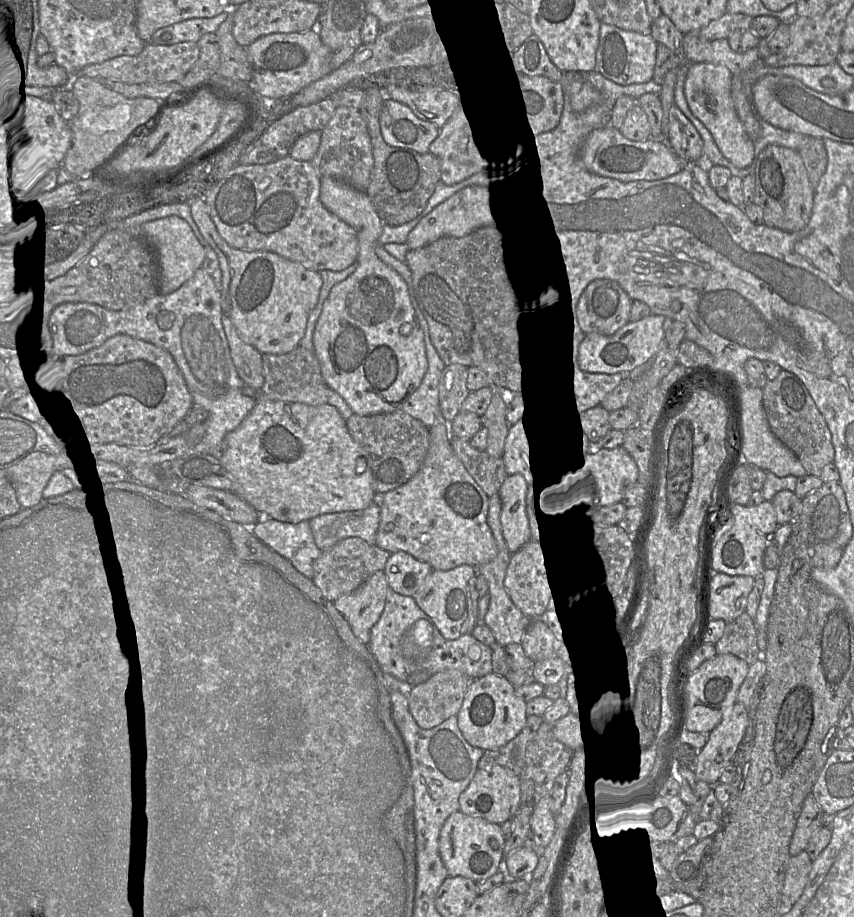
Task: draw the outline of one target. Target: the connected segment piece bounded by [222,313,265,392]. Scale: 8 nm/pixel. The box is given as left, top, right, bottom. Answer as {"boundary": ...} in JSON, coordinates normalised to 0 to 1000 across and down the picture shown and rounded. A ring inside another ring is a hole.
{"boundary":[[[261,341],[260,353],[270,389],[280,410],[288,421],[304,427],[310,415],[307,386],[281,369],[274,352],[265,341]]]}

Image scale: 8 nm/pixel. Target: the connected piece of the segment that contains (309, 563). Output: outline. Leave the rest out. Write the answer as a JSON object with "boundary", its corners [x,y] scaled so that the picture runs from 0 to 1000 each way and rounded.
{"boundary":[[[304,562],[293,578],[307,592],[340,612],[352,626],[367,629],[367,614],[377,601],[369,593],[361,567],[338,570]]]}

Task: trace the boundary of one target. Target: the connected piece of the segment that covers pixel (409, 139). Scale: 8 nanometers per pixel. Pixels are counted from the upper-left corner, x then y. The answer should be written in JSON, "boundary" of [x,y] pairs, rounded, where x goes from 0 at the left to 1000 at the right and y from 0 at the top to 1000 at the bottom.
{"boundary":[[[452,106],[444,131],[446,147],[456,159],[492,168],[501,167],[515,142],[508,135],[491,130],[477,115]]]}

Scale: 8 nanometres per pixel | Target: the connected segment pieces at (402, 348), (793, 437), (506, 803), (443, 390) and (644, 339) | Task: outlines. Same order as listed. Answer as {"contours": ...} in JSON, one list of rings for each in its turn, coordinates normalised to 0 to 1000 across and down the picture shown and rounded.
{"contours":[[[[389,193],[375,194],[375,219],[379,226],[411,246],[419,258],[419,279],[416,296],[393,310],[385,320],[367,363],[370,387],[378,413],[422,454],[468,447],[472,439],[492,421],[501,402],[496,363],[486,345],[474,305],[439,277],[448,242],[427,209]]],[[[915,403],[913,408],[906,414],[899,414],[892,425],[893,443],[903,470],[933,497],[946,518],[959,520],[963,511],[968,506],[977,505],[978,490],[968,461],[947,426],[931,408],[920,403]]],[[[585,834],[568,839],[560,838],[547,859],[537,868],[537,882],[541,887],[548,890],[563,891],[571,896],[584,900],[604,888],[608,877],[608,848],[600,840]]],[[[539,397],[523,398],[514,413],[513,434],[519,456],[527,461],[540,448],[540,442],[550,429],[547,423],[548,401]]],[[[762,342],[748,350],[737,350],[714,366],[691,366],[679,390],[679,397],[692,407],[734,409],[742,401],[765,393],[778,370],[780,346]]]]}

